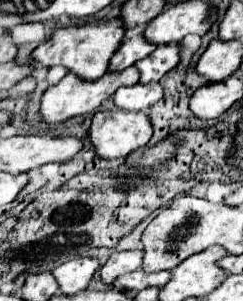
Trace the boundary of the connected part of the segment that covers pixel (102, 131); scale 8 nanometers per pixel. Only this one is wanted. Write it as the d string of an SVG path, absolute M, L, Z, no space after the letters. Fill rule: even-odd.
M104 110L96 112L90 140L100 158L120 158L146 146L152 138L152 122L144 112Z

